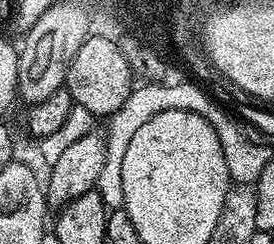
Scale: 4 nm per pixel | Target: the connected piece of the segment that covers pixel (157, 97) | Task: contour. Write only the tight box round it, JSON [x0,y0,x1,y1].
[96,79,203,209]

